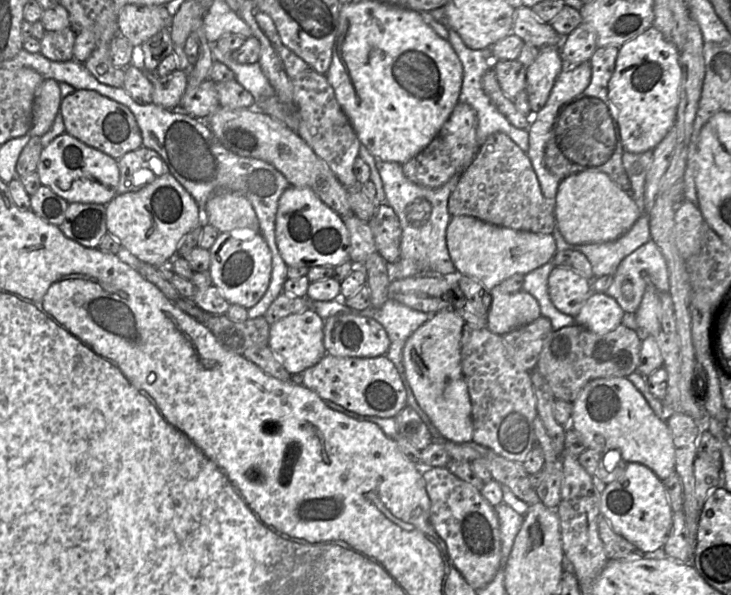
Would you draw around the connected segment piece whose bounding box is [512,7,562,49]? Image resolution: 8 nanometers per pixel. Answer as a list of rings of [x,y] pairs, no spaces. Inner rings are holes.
[[[528,7],[515,8],[512,33],[537,48],[559,46],[562,43],[559,36],[549,23],[540,21]]]

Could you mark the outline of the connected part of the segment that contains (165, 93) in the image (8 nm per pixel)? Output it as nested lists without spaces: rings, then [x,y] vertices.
[[[179,69],[161,77],[158,83],[153,85],[153,103],[167,110],[181,110],[179,106],[186,91],[187,83],[188,76]]]

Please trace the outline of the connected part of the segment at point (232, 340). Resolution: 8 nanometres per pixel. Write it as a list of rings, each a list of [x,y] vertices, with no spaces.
[[[179,297],[172,303],[204,325],[223,348],[242,355],[248,348],[269,344],[270,324],[264,316],[232,321],[226,314],[210,314],[200,309],[192,298]]]

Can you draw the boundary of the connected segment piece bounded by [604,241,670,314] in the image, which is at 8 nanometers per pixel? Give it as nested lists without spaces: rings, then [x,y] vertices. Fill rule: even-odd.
[[[649,241],[621,262],[616,274],[614,275],[614,283],[604,292],[604,294],[613,297],[626,314],[635,314],[641,304],[649,283],[652,283],[659,293],[668,293],[670,292],[669,282],[669,272],[666,259],[654,241]],[[625,282],[631,282],[634,288],[634,298],[631,301],[625,299],[622,293],[622,286]]]

